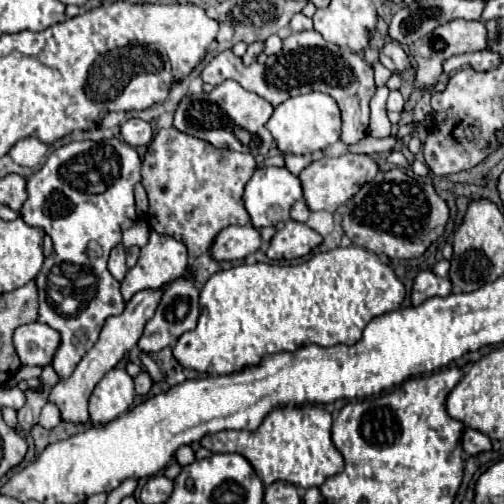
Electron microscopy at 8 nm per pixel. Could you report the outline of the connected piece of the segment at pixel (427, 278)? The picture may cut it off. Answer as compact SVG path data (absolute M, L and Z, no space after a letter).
M423 270L417 274L413 288L411 288L411 304L419 306L427 298L433 296L447 296L451 294L451 282L449 278L439 278L431 270Z

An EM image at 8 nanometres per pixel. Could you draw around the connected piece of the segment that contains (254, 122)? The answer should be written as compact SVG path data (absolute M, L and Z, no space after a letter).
M225 80L223 84L215 86L209 94L203 92L197 96L185 96L173 114L173 126L179 132L211 142L215 148L229 148L257 156L267 154L267 150L273 144L273 138L265 128L265 122L271 114L273 106L265 98L245 90L235 80Z

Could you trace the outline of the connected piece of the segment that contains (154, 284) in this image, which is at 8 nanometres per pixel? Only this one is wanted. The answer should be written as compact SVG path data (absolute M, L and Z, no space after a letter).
M151 232L147 246L141 248L139 262L121 282L123 300L129 302L135 292L159 288L181 278L187 272L187 248L181 240Z

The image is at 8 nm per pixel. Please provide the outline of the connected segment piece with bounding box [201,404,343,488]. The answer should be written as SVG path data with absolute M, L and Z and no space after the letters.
M291 404L291 406L275 408L255 432L245 432L245 430L231 432L229 430L229 432L217 432L213 436L209 434L201 440L201 446L205 446L211 452L237 452L237 454L245 456L265 486L273 484L275 480L285 480L285 482L291 482L301 488L311 488L311 486L321 486L329 476L339 474L343 470L343 456L331 440L331 422L333 422L331 414L325 408Z

